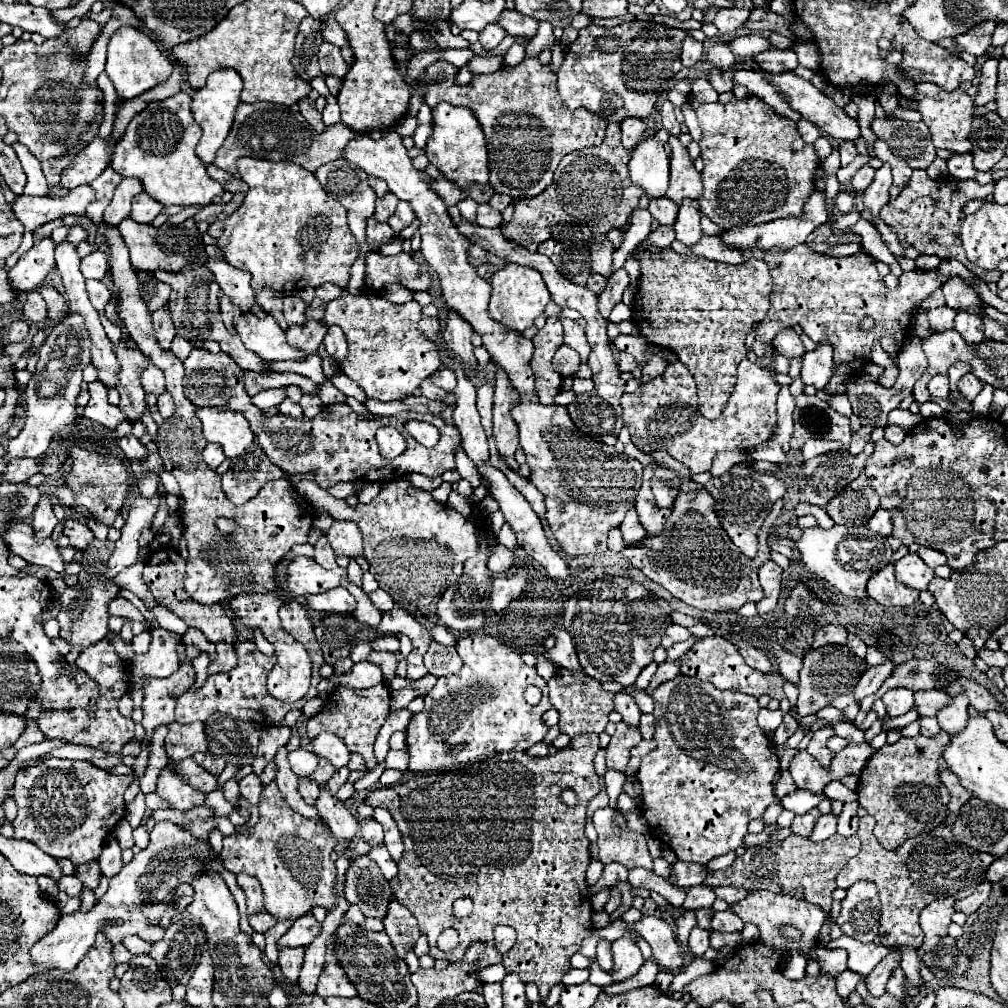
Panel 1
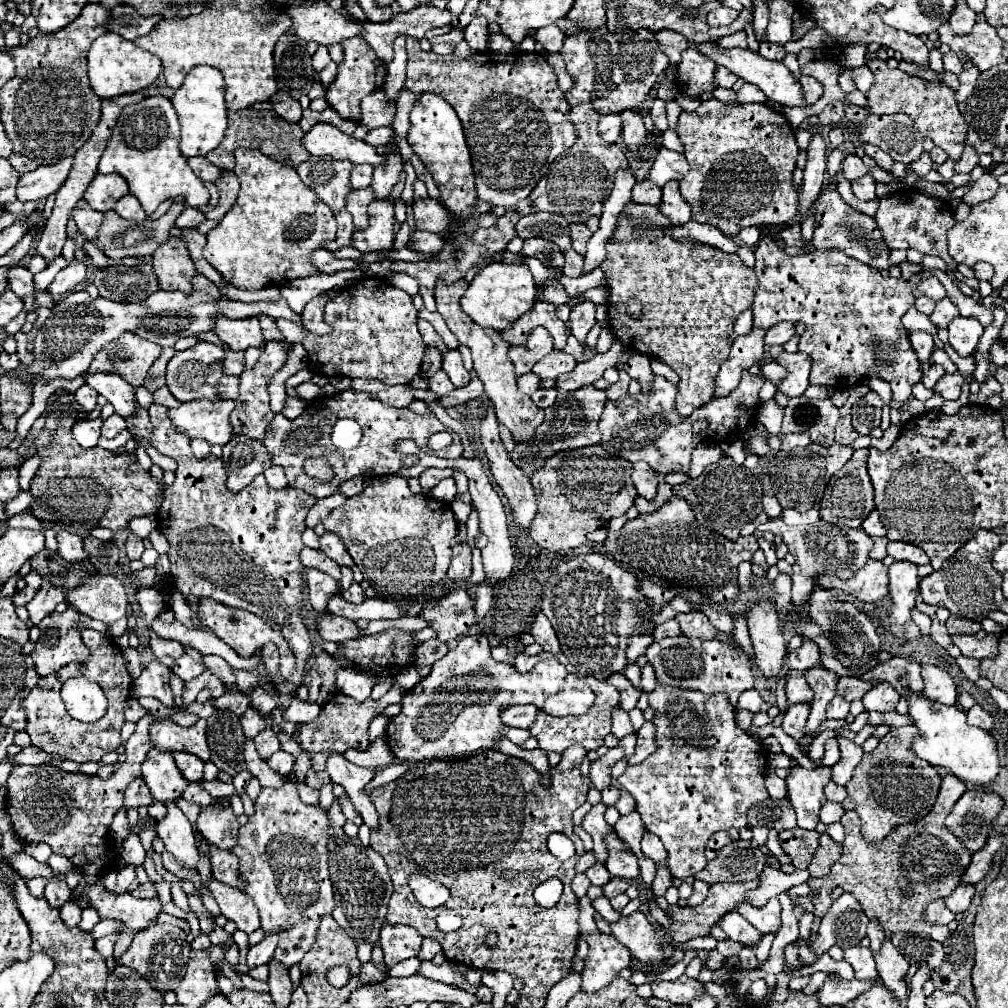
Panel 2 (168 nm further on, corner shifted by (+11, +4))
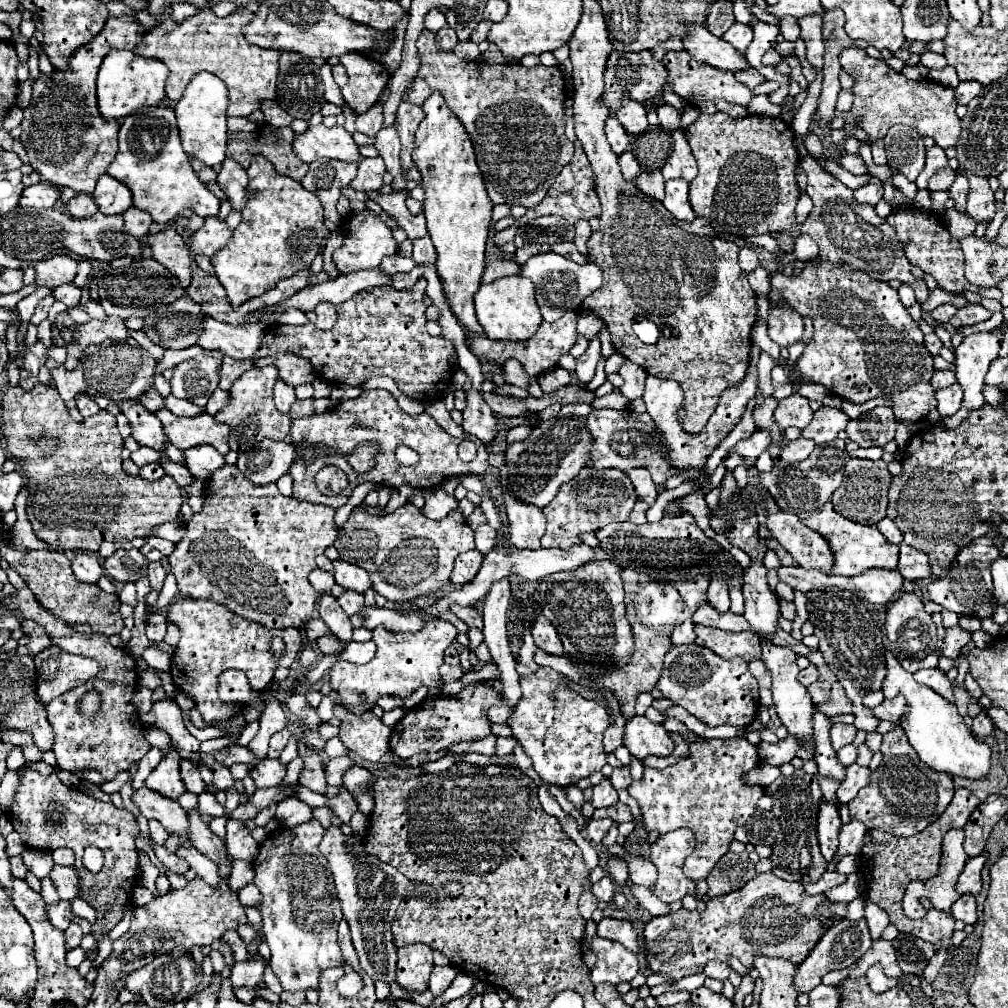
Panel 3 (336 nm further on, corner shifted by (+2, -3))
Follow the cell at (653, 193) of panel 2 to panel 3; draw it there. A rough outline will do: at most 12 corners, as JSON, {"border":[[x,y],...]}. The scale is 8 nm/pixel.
{"border":[[659,170],[641,172],[635,184],[655,200],[665,196]]}

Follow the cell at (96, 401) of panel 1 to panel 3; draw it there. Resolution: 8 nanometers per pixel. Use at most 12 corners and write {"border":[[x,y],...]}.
{"border":[[89,396],[77,398],[77,408],[85,418],[95,416],[99,406]]}

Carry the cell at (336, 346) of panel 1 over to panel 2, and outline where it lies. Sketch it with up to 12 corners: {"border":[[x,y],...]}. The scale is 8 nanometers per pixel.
{"border":[[318,295],[304,311],[302,321],[314,335],[326,335],[332,327],[324,323],[326,297]]}

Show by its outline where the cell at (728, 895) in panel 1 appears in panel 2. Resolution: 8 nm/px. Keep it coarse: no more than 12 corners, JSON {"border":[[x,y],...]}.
{"border":[[762,871],[756,889],[748,891],[754,907],[762,907],[780,891],[808,881],[808,871]]}

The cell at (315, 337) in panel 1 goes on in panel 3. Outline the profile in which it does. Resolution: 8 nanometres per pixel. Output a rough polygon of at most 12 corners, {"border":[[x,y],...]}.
{"border":[[251,368],[215,418],[229,446],[285,440],[291,428],[273,404],[277,368]]}

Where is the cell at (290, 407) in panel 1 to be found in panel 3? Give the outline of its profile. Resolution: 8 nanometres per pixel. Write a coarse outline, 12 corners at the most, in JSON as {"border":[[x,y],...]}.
{"border":[[279,380],[275,404],[287,414],[295,398],[295,388]]}

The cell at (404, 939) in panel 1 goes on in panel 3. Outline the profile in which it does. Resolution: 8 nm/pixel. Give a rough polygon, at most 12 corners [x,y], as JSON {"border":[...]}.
{"border":[[425,944],[397,950],[397,984],[425,992],[433,950]]}

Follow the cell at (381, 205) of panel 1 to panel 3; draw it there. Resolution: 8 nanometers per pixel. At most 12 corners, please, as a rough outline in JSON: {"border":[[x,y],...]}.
{"border":[[403,102],[397,110],[401,166],[407,172],[413,136],[425,114],[421,106]]}

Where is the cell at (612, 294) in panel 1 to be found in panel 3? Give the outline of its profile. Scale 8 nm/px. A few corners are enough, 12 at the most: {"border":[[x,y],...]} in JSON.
{"border":[[599,338],[577,358],[575,378],[581,386],[593,380],[599,362]]}

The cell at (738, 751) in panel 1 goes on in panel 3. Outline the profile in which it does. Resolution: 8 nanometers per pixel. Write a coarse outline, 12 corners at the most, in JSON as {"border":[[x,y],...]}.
{"border":[[745,738],[689,744],[629,786],[645,830],[689,828],[707,878],[765,794]]}

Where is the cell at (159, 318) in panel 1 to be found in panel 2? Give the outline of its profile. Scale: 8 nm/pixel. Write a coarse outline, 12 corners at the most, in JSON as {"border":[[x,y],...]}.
{"border":[[124,333],[96,353],[88,373],[116,371],[142,385],[162,347]]}

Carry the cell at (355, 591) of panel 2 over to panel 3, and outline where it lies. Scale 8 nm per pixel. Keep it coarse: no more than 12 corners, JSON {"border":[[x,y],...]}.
{"border":[[345,592],[337,598],[347,616],[363,608],[363,596]]}

